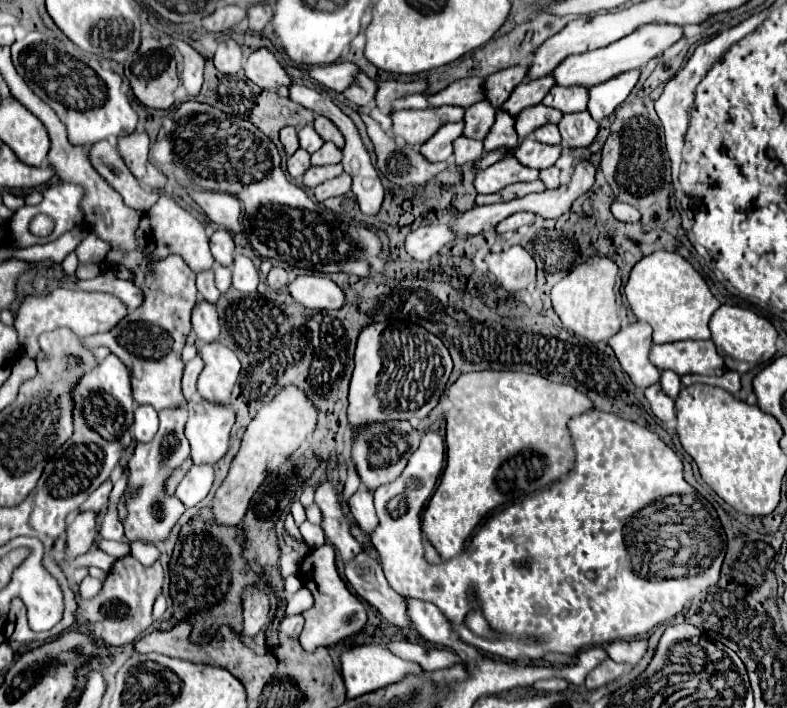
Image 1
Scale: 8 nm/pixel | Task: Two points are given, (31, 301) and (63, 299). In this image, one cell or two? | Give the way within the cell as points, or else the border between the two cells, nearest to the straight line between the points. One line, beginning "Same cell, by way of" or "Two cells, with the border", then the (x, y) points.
Same cell, by way of (47, 301)

